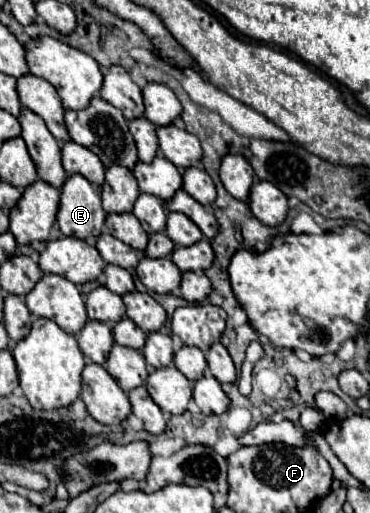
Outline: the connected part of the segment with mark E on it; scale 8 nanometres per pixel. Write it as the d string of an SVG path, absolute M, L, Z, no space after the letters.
M70 174L66 178L66 182L60 188L60 204L58 204L58 214L56 214L56 222L58 222L64 236L90 240L90 238L96 238L102 232L106 212L102 210L98 194L100 194L98 186L94 186L82 174Z

